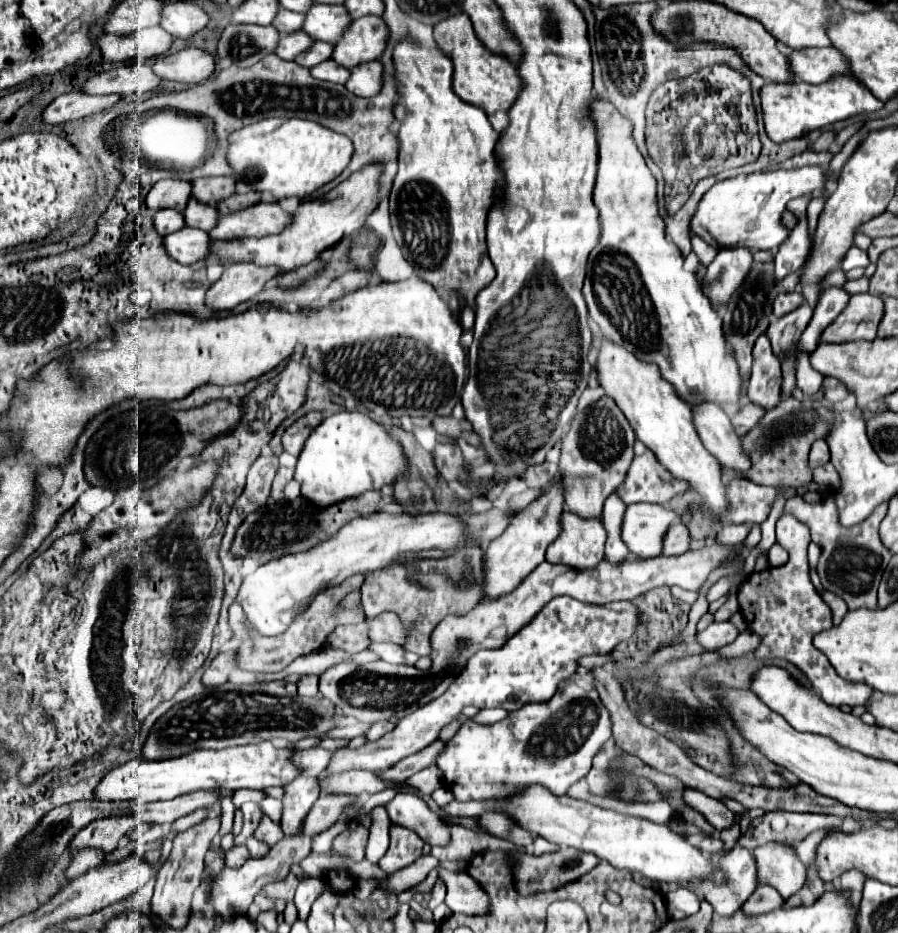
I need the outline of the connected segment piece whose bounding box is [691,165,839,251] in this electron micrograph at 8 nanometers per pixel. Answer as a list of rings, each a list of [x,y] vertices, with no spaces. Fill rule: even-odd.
[[[809,165],[801,169],[777,169],[777,171],[759,171],[751,175],[737,175],[715,183],[701,199],[691,229],[695,235],[701,235],[705,241],[719,247],[749,247],[751,251],[769,249],[775,251],[787,237],[789,229],[783,223],[783,211],[791,199],[813,195],[815,191],[821,197],[827,197],[829,181],[837,183],[839,175],[819,165]]]

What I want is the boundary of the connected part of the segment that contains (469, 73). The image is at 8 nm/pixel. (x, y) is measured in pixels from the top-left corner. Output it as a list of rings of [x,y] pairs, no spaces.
[[[465,13],[451,15],[443,21],[439,21],[433,27],[433,37],[439,45],[439,49],[451,57],[455,65],[455,93],[469,101],[471,105],[477,105],[485,109],[487,115],[495,115],[497,111],[509,111],[509,107],[515,103],[519,91],[523,89],[523,81],[517,75],[517,67],[505,59],[505,55],[489,51],[481,39],[477,37],[471,19]]]

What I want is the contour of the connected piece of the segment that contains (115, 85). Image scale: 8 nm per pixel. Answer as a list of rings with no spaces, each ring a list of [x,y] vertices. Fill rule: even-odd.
[[[131,63],[121,65],[115,69],[107,69],[99,75],[89,77],[81,91],[87,95],[97,93],[115,93],[115,95],[135,95],[135,93],[147,93],[159,85],[159,77],[151,71],[149,65],[143,63]]]

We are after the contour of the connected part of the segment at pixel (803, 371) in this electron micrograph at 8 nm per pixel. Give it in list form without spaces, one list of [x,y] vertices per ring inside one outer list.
[[[801,355],[801,363],[797,363],[797,387],[805,395],[815,395],[821,389],[821,383],[823,375],[819,371],[813,371],[813,367],[809,367],[807,355]]]

